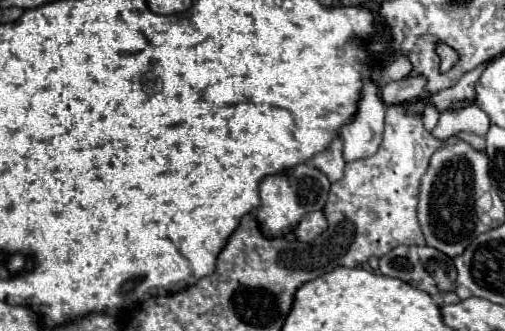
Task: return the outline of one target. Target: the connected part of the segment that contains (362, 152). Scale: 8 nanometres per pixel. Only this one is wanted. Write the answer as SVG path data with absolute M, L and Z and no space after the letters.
M366 81L356 119L340 129L346 161L366 159L378 151L384 133L384 113L386 107L376 95L376 85Z

